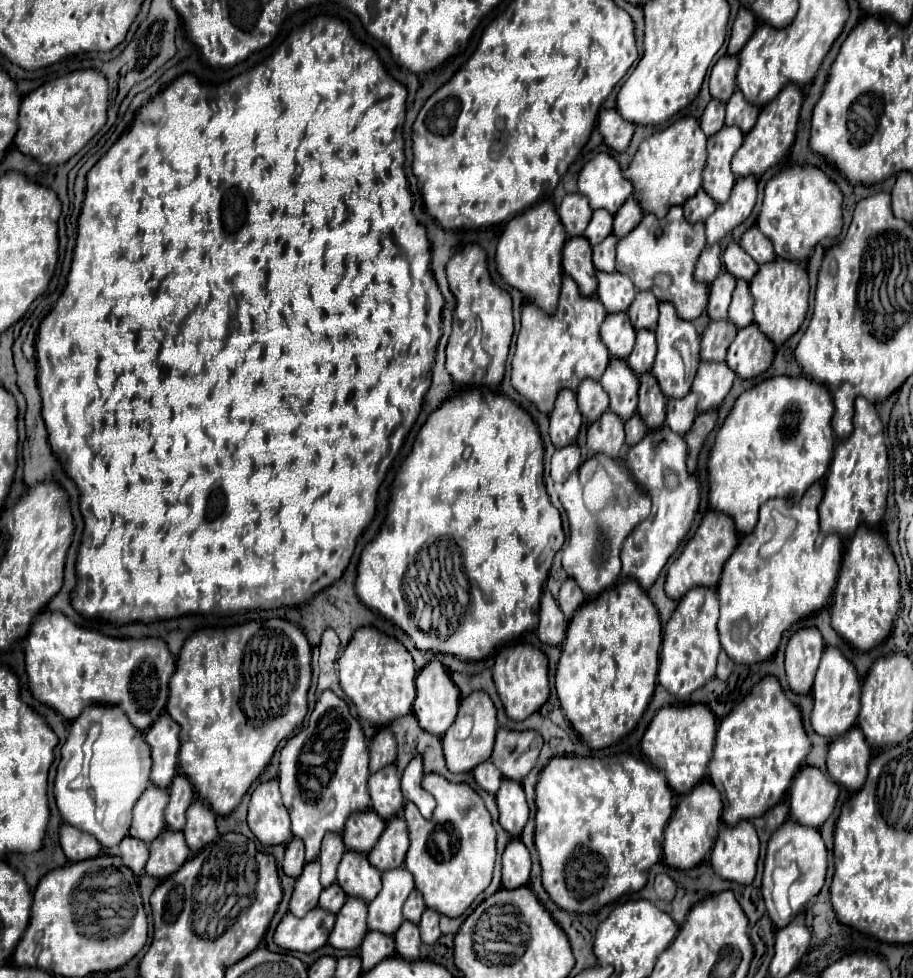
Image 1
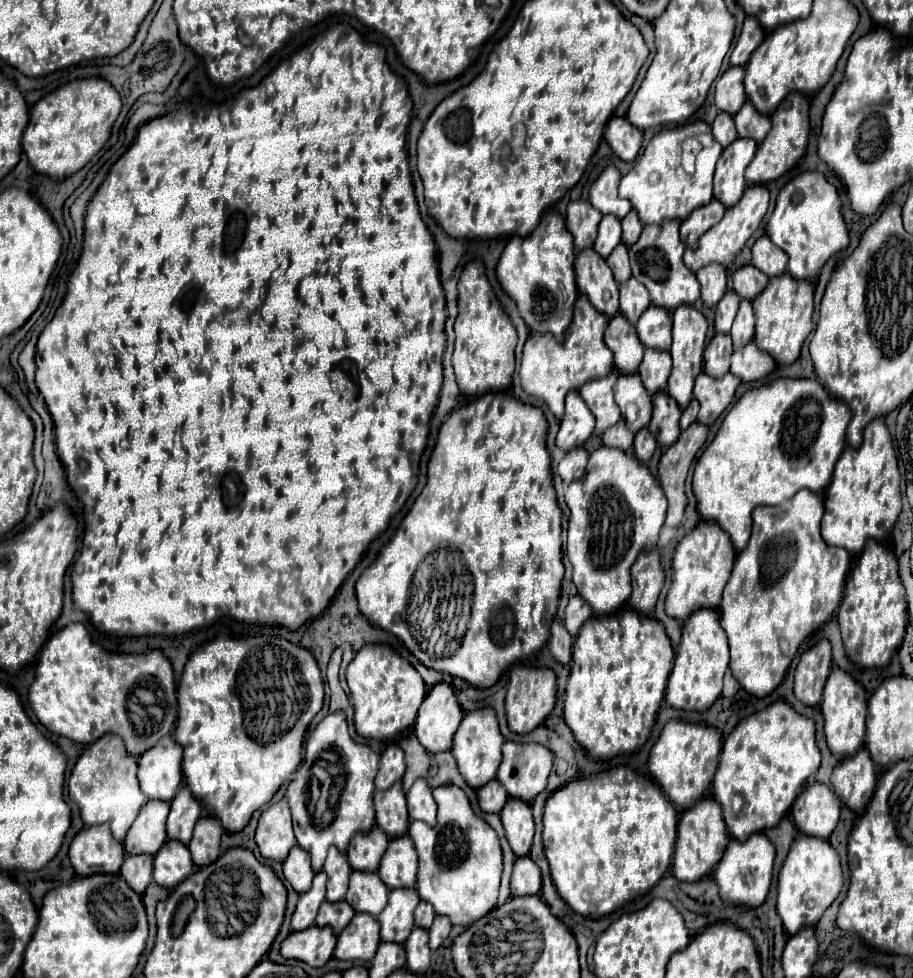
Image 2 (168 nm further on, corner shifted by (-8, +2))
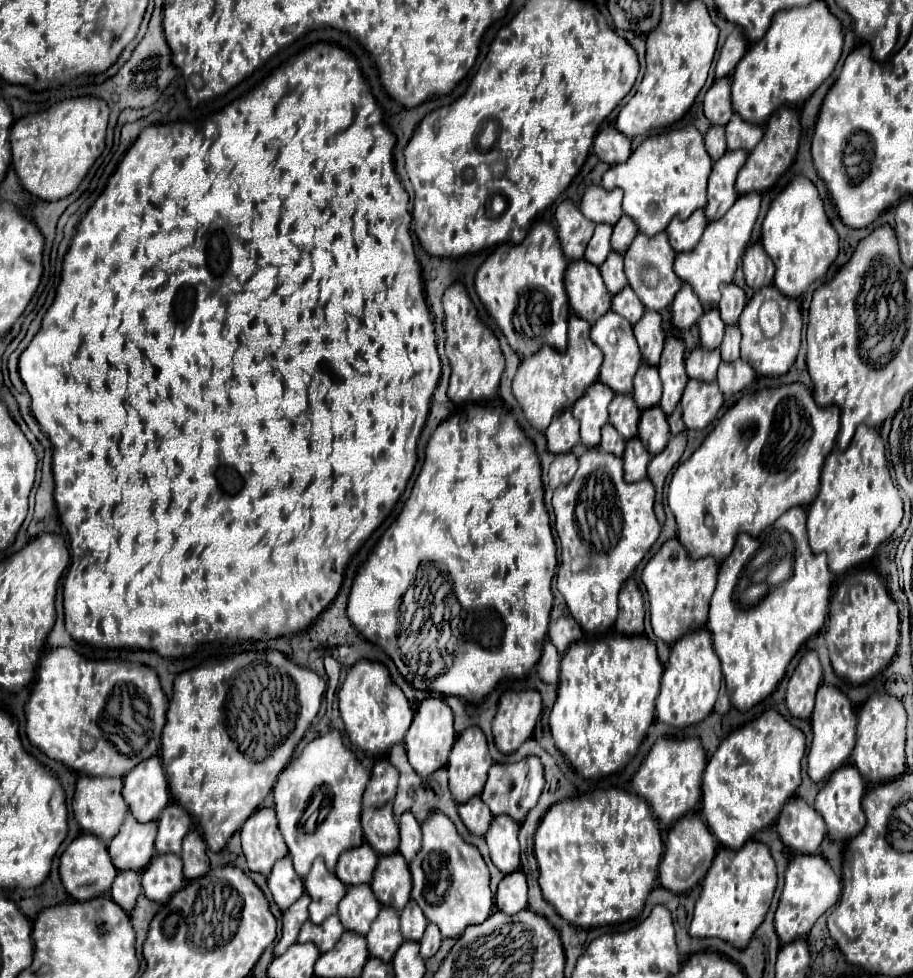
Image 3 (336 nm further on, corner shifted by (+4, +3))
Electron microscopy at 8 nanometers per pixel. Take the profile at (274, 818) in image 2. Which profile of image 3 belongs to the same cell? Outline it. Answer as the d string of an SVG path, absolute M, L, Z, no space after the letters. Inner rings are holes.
M262 807L252 813L246 819L240 835L242 851L250 871L260 871L262 875L268 875L274 861L288 855L288 847L280 835L274 809Z

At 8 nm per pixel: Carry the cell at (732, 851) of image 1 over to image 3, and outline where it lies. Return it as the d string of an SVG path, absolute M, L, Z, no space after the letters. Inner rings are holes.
M748 841L740 851L728 851L722 847L702 881L702 893L696 901L690 935L720 937L734 947L746 947L770 907L774 889L776 865L764 843Z

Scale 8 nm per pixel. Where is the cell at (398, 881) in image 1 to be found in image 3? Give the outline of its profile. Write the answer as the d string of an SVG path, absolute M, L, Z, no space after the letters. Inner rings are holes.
M382 905L376 923L366 935L366 941L372 957L390 961L392 955L396 953L396 947L400 947L400 943L404 941L404 937L400 935L398 911L394 911L390 905Z

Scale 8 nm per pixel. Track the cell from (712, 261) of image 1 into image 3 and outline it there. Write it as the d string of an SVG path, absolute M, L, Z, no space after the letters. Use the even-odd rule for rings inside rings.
M684 283L672 303L672 323L678 329L690 329L700 319L702 313L704 313L702 301L692 293L692 287Z

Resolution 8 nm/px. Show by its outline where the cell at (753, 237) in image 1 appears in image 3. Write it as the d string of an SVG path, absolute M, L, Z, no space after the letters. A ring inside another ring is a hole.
M756 243L746 251L744 261L742 261L742 269L744 269L746 283L752 289L760 289L764 285L772 285L776 267L774 267L772 259L766 255L766 251L762 249L762 245Z

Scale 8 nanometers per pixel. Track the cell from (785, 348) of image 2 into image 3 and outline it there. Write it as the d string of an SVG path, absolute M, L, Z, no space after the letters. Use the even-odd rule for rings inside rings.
M768 285L768 287L762 287L754 293L754 297L746 303L742 315L740 315L740 321L738 321L738 327L742 331L742 359L750 359L752 367L756 369L758 375L768 375L768 377L778 377L778 375L784 375L798 351L800 351L800 331L802 331L802 313L800 313L800 305L798 305L798 299L792 299L792 297L786 297L782 295L776 287ZM764 301L776 301L778 307L780 307L780 315L782 315L782 329L778 335L774 337L766 337L758 325L758 309L764 305Z

